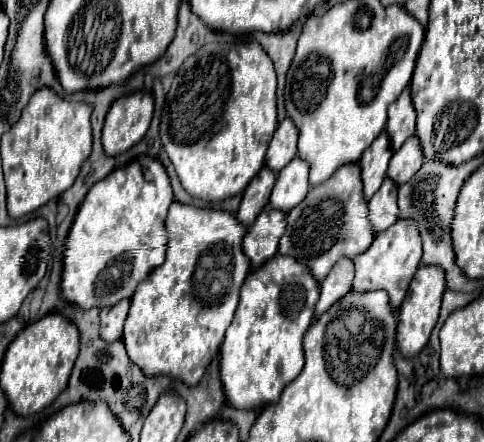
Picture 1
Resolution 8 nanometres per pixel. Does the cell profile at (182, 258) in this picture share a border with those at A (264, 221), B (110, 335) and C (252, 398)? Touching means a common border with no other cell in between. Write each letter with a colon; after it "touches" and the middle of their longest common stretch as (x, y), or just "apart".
A: touches (245, 253)
B: touches (125, 318)
C: touches (234, 312)

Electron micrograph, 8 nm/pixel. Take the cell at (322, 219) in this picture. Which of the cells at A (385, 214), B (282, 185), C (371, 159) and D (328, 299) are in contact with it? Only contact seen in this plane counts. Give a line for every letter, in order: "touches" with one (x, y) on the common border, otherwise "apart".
A: touches (368, 217)
B: touches (299, 203)
C: touches (361, 182)
D: touches (333, 265)

